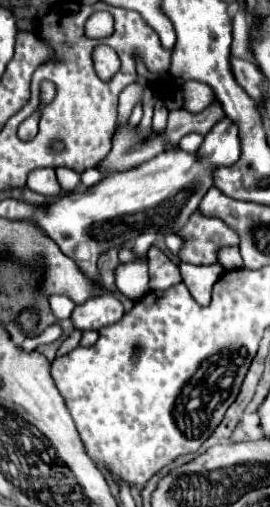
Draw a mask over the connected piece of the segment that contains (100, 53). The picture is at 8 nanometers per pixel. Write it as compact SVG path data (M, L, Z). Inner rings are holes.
M107 45L97 46L92 54L95 70L99 77L108 81L120 69L117 53Z

